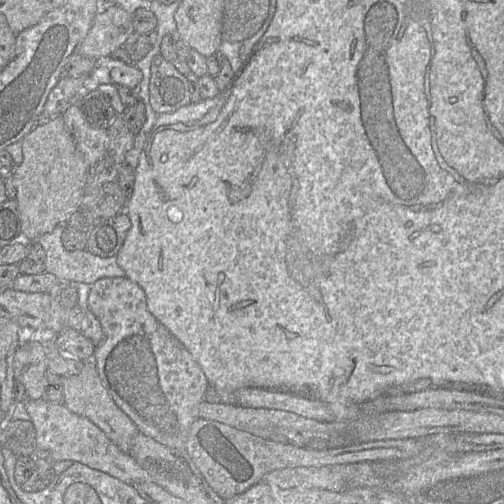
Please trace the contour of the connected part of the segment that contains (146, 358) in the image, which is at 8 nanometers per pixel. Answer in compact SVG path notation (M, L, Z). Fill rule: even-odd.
M126 276L105 277L97 280L88 290L86 306L96 316L104 332L102 342L96 346L94 351L93 362L104 387L107 389L115 404L131 419L131 421L138 428L139 432L165 446L186 451L186 442L190 427L199 417L199 405L202 401L204 401L204 396L208 388L208 380L200 365L194 360L182 343L149 312L144 290L137 283Z

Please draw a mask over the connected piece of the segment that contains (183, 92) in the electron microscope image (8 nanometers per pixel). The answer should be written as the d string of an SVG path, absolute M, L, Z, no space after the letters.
M161 55L151 62L149 92L150 104L158 115L192 103L187 78Z

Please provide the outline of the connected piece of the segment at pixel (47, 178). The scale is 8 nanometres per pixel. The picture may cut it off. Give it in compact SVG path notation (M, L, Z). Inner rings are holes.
M62 116L36 125L22 140L23 161L12 169L24 241L37 241L57 225L66 224L85 194L89 167Z

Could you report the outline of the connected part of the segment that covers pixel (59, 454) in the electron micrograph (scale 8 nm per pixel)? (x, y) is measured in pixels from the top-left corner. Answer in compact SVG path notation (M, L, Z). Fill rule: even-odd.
M27 399L25 405L35 428L36 447L47 452L51 461L79 462L128 484L152 481L149 473L110 441L100 428L87 418L70 411L64 404L54 404L45 399Z

